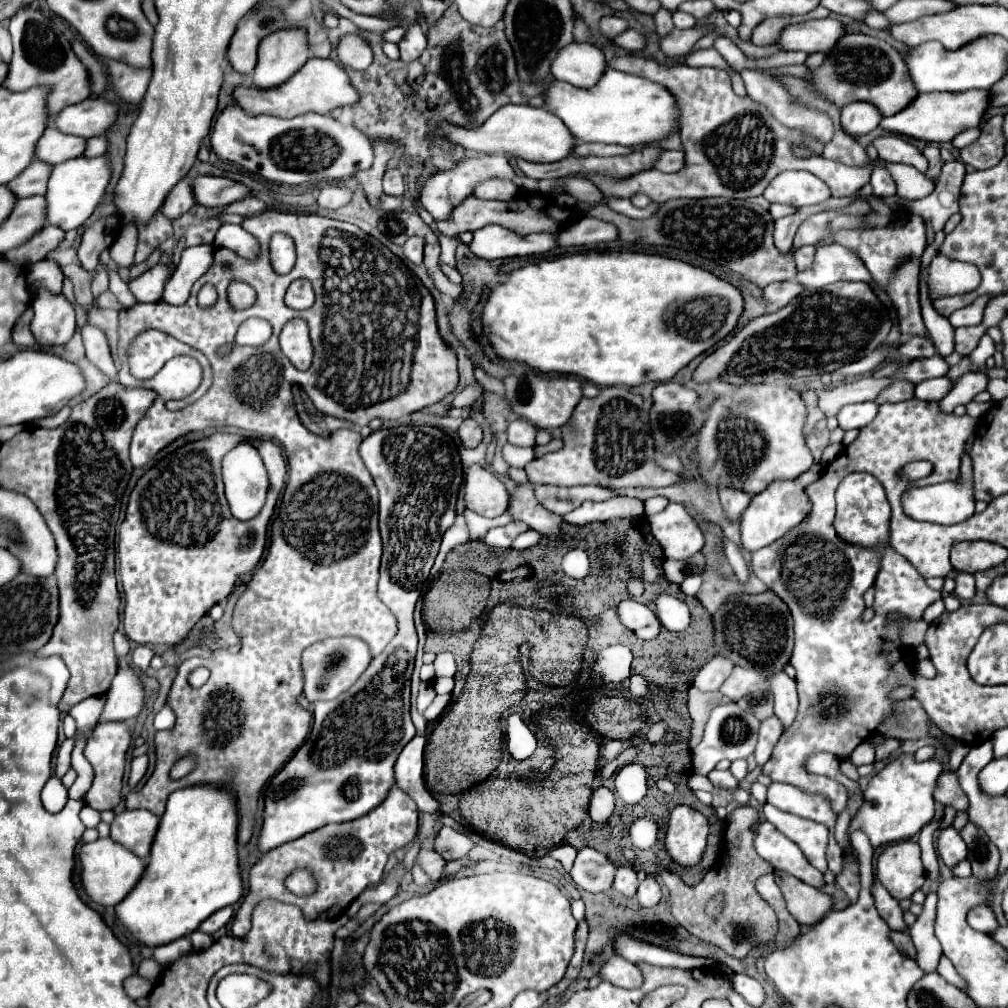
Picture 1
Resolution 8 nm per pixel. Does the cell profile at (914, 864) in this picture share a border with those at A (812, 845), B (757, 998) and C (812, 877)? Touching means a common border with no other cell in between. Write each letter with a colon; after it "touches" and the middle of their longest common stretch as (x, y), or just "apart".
A: apart
B: apart
C: apart

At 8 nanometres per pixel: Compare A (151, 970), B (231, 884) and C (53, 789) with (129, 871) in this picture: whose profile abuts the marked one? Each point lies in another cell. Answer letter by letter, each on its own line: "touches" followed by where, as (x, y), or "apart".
A: apart
B: touches (133, 886)
C: apart

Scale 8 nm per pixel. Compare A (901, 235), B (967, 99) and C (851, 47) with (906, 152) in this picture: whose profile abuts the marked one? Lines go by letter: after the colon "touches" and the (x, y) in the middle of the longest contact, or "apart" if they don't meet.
A: apart
B: touches (897, 134)
C: apart

